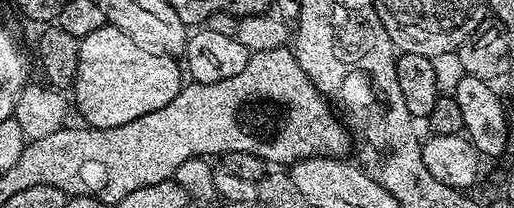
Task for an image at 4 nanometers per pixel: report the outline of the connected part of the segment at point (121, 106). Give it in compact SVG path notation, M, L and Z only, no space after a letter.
M110 24L97 28L97 32L89 32L89 36L79 39L79 55L77 56L77 76L73 87L73 106L79 109L84 123L97 128L117 128L121 124L129 124L129 120L137 120L137 116L145 116L149 112L157 112L157 108L165 108L173 96L183 89L185 74L174 57L169 54L158 54L156 50L146 50L141 44L129 40L125 32L121 32Z

